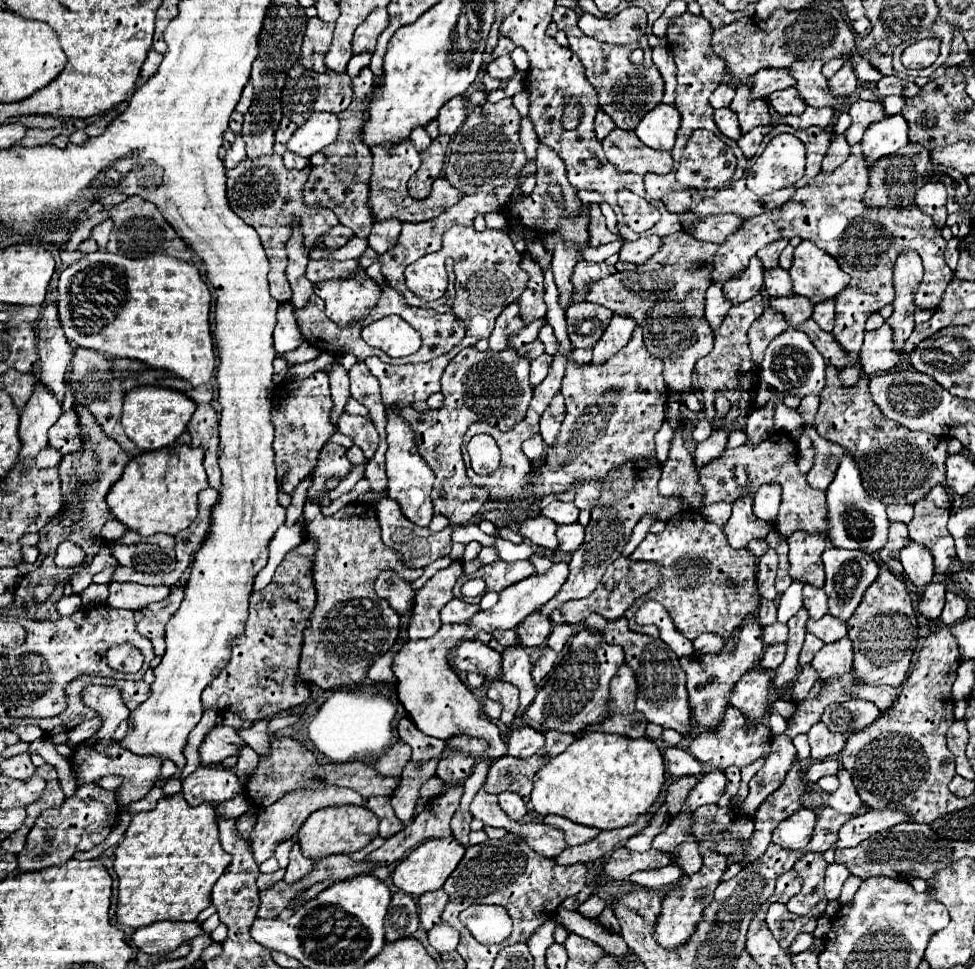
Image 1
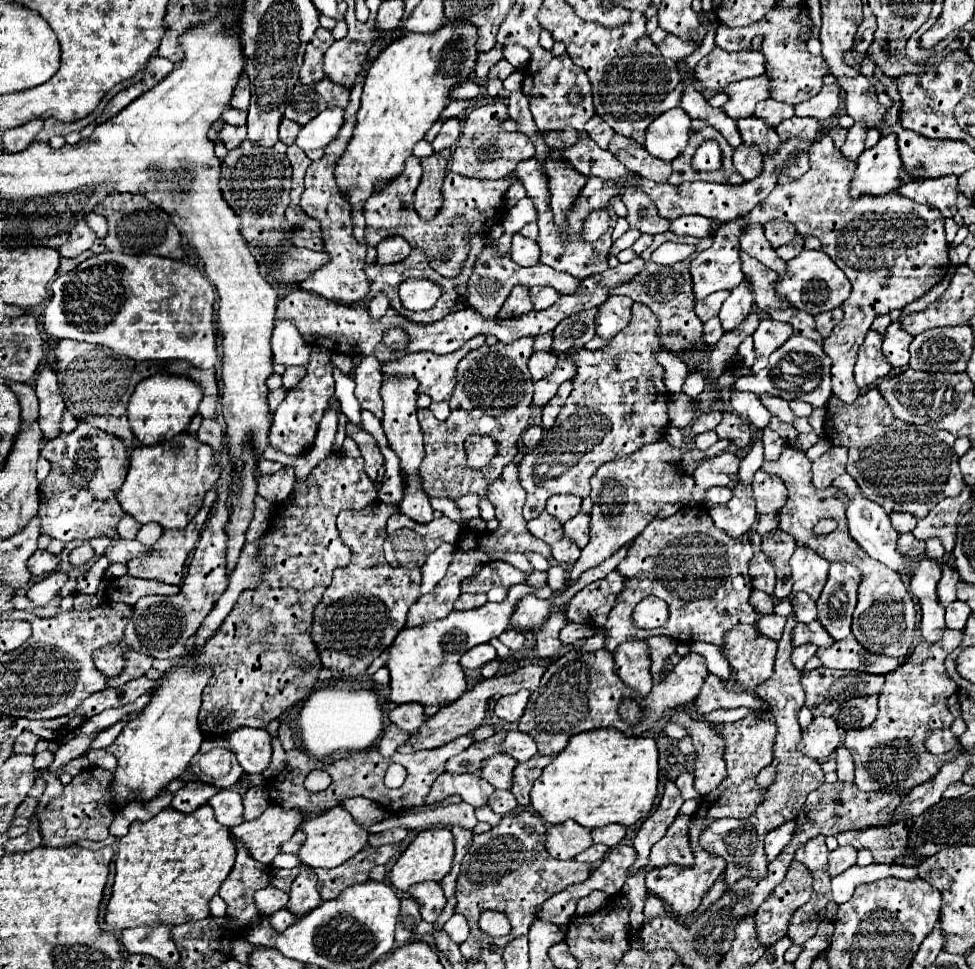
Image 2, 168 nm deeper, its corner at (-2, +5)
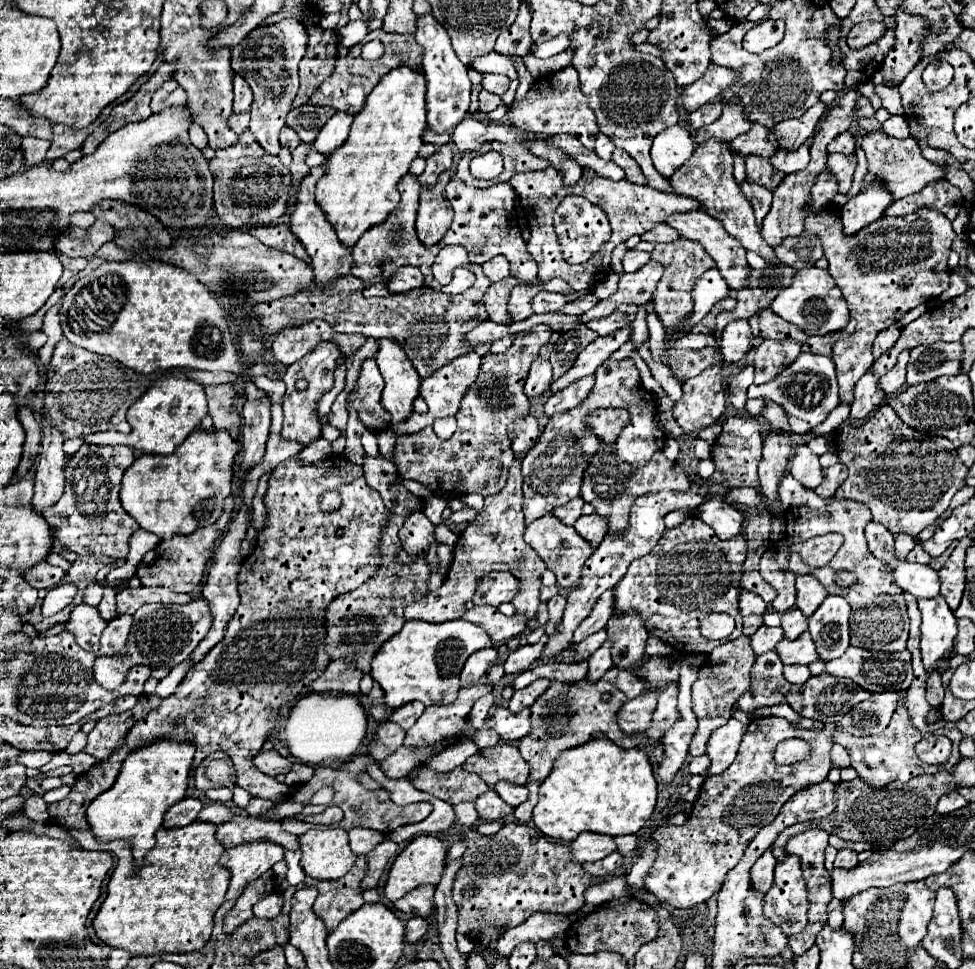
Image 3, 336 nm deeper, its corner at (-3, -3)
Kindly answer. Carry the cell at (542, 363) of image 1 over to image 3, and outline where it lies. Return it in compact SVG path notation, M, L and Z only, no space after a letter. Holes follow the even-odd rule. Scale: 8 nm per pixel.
M538 356L530 366L530 374L528 374L524 392L528 398L536 398L544 394L550 384L552 384L552 364Z

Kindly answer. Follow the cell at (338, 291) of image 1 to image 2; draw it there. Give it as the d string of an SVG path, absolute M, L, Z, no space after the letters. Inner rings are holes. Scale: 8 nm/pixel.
M365 70L357 76L355 88L351 90L349 96L349 104L345 108L345 124L339 130L339 134L335 136L335 140L331 140L331 144L325 146L325 156L321 160L311 162L311 166L307 168L305 174L305 192L301 196L301 210L311 216L317 218L321 224L321 232L323 232L323 252L329 254L329 262L315 270L305 282L301 282L299 286L307 292L315 292L327 300L337 300L337 302L345 302L345 304L353 304L357 300L363 300L369 292L369 280L363 274L363 266L365 266L365 248L353 238L353 228L351 228L351 206L347 202L347 198L341 196L337 184L335 184L335 164L341 158L341 152L347 148L353 128L355 128L355 114L359 110L359 98L361 98L361 88L363 88L363 78L365 78Z

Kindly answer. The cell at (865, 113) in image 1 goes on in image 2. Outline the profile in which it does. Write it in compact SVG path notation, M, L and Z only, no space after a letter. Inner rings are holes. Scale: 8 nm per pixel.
M855 124L849 130L847 140L845 140L843 148L841 148L841 152L843 152L843 156L847 160L857 160L861 156L861 152L865 150L865 134L867 134L867 130L861 124Z

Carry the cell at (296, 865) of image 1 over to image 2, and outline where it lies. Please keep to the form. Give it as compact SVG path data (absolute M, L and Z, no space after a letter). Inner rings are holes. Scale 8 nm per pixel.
M305 866L305 870L297 876L291 886L291 898L287 902L287 910L295 916L303 916L321 904L321 896L317 892L317 878L313 878L313 870Z

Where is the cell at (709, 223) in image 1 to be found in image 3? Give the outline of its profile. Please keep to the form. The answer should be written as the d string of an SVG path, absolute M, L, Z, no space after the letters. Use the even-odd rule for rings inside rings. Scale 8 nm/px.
M658 224L652 232L646 232L642 236L642 240L648 240L648 242L674 242L678 238L680 238L680 234L668 224Z

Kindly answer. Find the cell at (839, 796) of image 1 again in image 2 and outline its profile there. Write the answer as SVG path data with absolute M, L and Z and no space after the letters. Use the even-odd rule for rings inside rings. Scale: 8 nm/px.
M839 746L837 750L837 776L841 782L847 782L847 784L853 784L853 756L847 752L845 746Z

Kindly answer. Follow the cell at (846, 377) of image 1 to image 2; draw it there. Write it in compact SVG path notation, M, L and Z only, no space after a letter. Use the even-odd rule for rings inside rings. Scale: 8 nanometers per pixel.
M827 134L813 144L819 146L809 150L811 168L801 178L781 176L763 204L757 204L747 216L723 224L713 236L713 246L691 260L689 270L693 276L693 296L699 302L717 290L733 290L743 282L739 236L747 224L787 220L797 226L799 234L819 238L823 252L845 272L853 286L845 302L845 318L823 342L825 354L833 360L833 394L851 404L859 396L853 366L873 320L895 308L905 308L939 284L949 268L949 244L945 240L943 214L935 206L917 204L895 192L851 200L849 180L853 178L855 162L845 160Z

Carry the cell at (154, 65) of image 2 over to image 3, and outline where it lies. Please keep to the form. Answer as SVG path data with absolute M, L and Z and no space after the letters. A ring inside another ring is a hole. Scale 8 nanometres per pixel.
M166 80L152 96L152 112L160 112L168 106L184 106L186 104L186 92L180 88L176 80Z

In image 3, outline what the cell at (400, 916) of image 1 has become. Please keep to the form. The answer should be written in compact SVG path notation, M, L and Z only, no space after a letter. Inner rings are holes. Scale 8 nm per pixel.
M414 916L406 922L406 940L408 942L418 942L428 930L428 922L420 916Z

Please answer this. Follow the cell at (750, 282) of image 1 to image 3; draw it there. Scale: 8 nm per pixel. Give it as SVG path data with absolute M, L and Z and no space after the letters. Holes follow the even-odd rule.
M734 320L730 322L722 336L720 336L720 348L722 348L722 354L724 354L724 360L726 362L738 362L744 358L744 354L756 346L754 342L754 336L750 332L750 326L748 326L748 320Z

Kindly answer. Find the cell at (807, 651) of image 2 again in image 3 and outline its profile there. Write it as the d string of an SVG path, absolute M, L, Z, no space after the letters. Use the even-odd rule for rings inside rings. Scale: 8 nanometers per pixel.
M788 664L784 666L784 678L790 684L804 684L810 678L810 670L804 664Z

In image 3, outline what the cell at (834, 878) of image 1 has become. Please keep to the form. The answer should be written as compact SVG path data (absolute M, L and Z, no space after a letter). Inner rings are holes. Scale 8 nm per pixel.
M840 850L836 860L834 860L834 868L842 868L842 870L852 870L858 864L858 854L854 850Z

